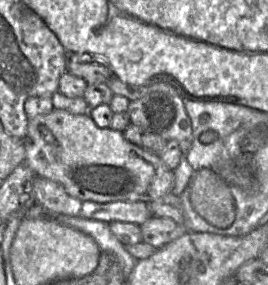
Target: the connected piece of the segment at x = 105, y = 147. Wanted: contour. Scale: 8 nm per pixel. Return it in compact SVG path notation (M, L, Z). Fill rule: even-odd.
M55 109L47 114L29 119L24 138L25 163L37 176L61 184L66 192L80 200L99 203L117 201L144 201L149 203L172 191L174 173L161 157L125 139L123 133L110 127L96 125L90 115L74 115L65 110Z

